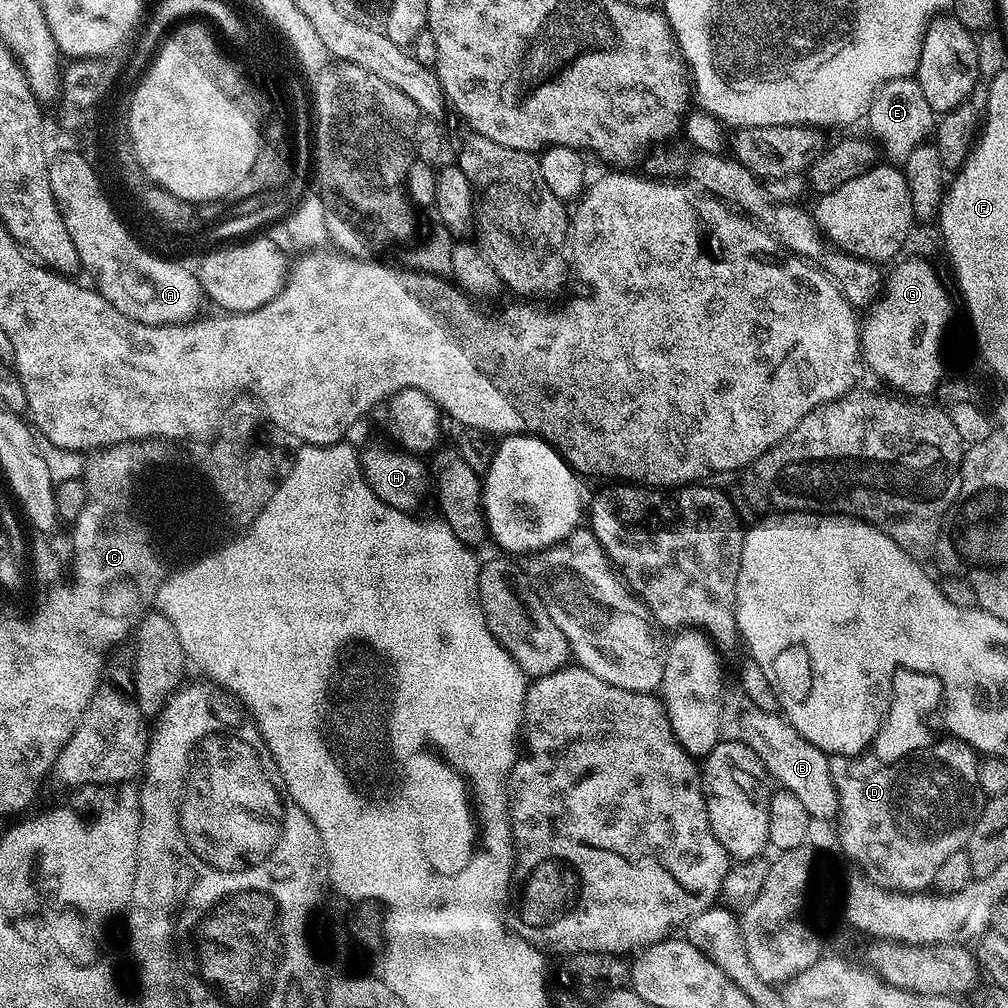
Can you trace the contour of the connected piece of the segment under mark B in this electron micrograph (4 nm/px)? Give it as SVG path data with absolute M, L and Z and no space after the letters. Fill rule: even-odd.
M751 706L745 709L740 716L739 739L748 744L754 754L758 754L769 777L779 787L795 794L801 800L802 806L806 806L809 816L817 821L828 820L831 816L833 819L839 813L840 807L836 787L830 778L829 753L806 742L806 738L802 738L802 734L798 734L798 730L794 730L792 723L784 719L779 711L767 712Z

